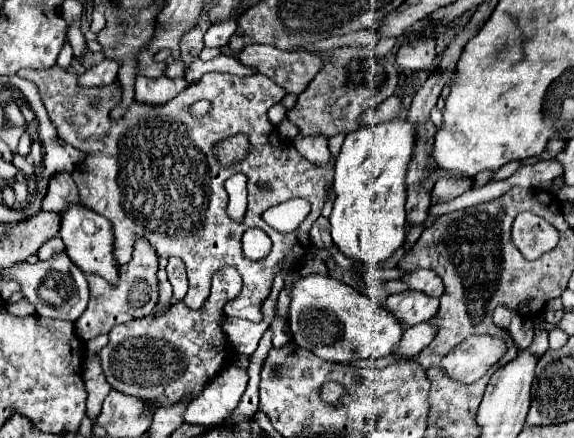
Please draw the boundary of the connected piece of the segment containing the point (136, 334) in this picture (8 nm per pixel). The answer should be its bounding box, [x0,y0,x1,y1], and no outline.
[100,267,242,407]

